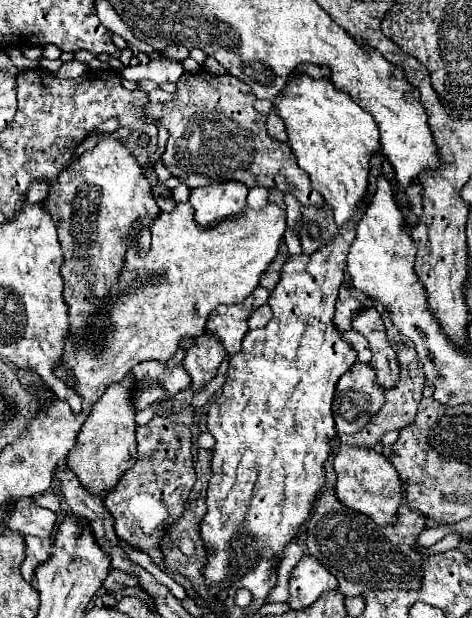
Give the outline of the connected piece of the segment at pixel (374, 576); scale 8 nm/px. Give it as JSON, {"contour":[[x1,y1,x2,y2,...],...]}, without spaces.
{"contour":[[331,486,321,494,321,498,317,500,315,510,307,522,305,546,307,546,309,554,315,556,339,580,339,592,345,598,359,596,367,590,393,590,393,588,415,590,415,588,419,588,419,582,421,582,421,560,423,558,415,552,413,546,415,546,415,538,419,536,419,532,423,528,425,528,425,516,415,510,400,507,395,524,379,526,369,516,363,516,361,512,355,512,355,510,347,508,345,504,341,504,335,496,335,486]]}

